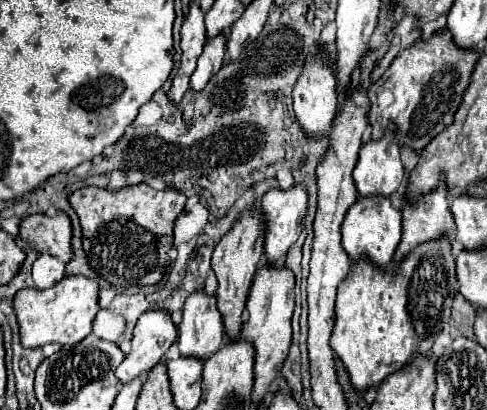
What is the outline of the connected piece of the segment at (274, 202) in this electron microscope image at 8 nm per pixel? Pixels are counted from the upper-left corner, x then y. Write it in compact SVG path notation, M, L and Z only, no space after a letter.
M295 184L289 190L271 188L259 210L267 218L267 234L265 234L265 254L267 262L279 266L287 254L287 250L295 244L301 234L301 218L307 214L309 194L305 186Z

